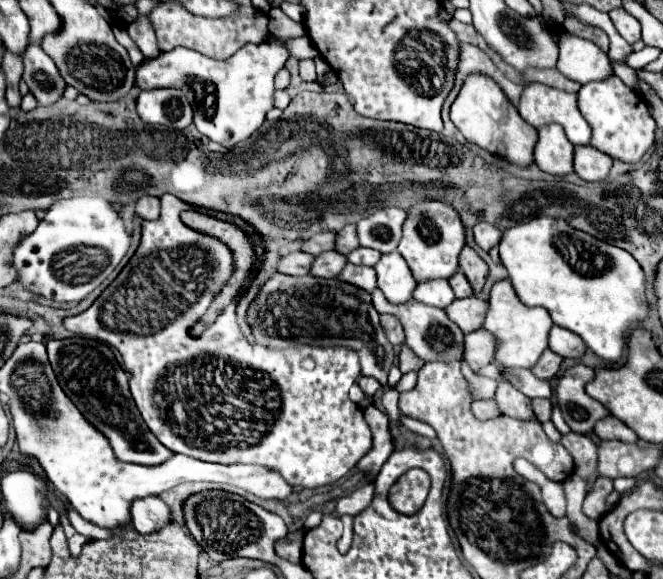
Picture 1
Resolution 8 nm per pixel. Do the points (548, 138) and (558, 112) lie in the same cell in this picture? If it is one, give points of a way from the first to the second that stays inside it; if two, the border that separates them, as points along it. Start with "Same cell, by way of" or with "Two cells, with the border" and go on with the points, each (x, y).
Two cells, with the border (537, 129), (547, 124), (557, 123), (562, 126), (569, 142), (575, 146)

